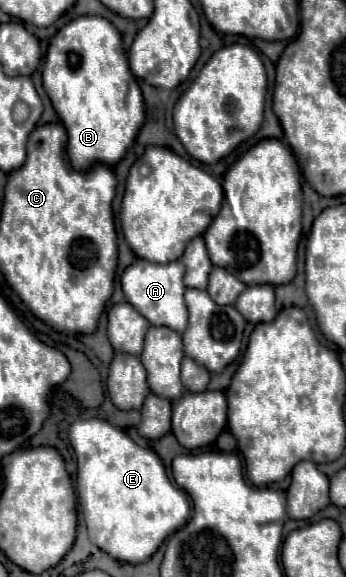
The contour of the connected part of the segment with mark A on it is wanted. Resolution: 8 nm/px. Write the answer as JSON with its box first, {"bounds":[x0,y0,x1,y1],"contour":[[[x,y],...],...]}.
{"bounds":[122,259,188,333],"contour":[[[136,259],[122,275],[122,291],[126,299],[150,321],[150,325],[164,325],[178,333],[184,333],[188,327],[188,309],[184,303],[184,267],[180,261],[166,265],[150,263],[146,259]]]}

